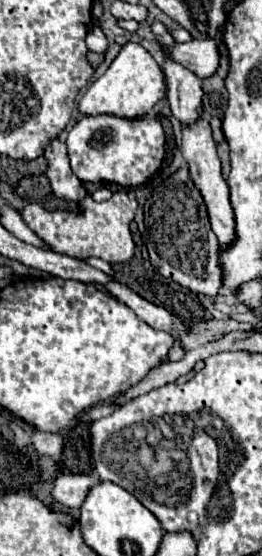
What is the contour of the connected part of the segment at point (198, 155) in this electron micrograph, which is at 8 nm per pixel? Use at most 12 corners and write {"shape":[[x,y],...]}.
{"shape":[[210,123],[182,127],[182,155],[220,247],[236,243]]}

